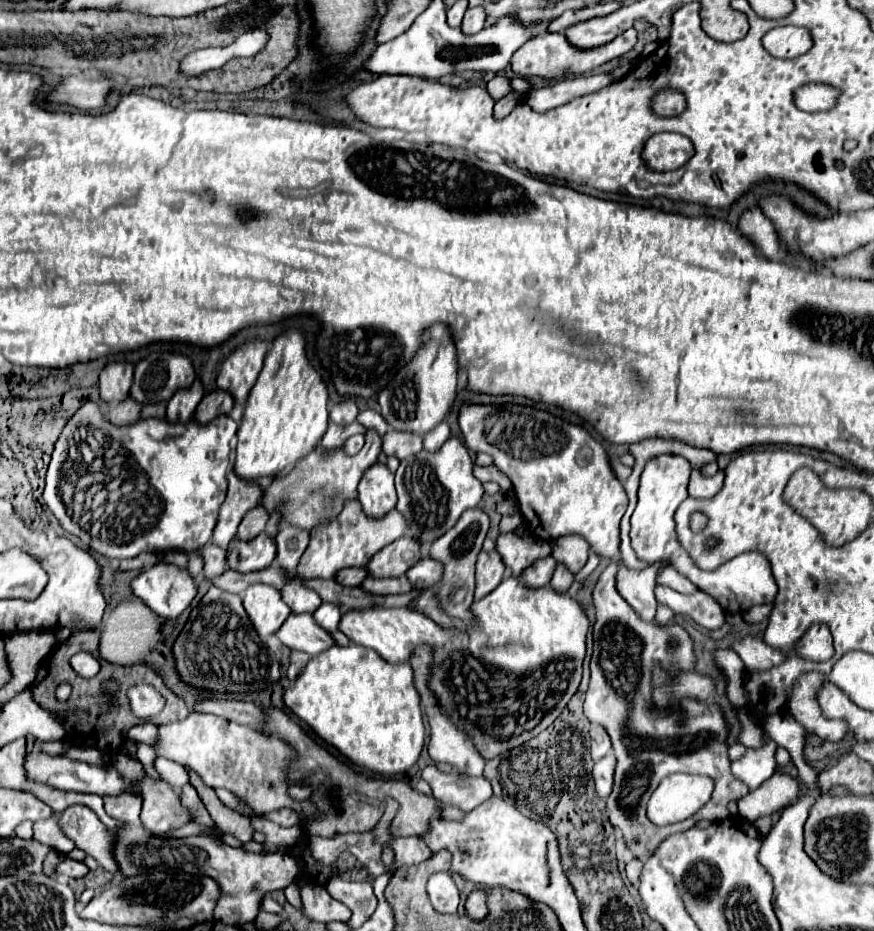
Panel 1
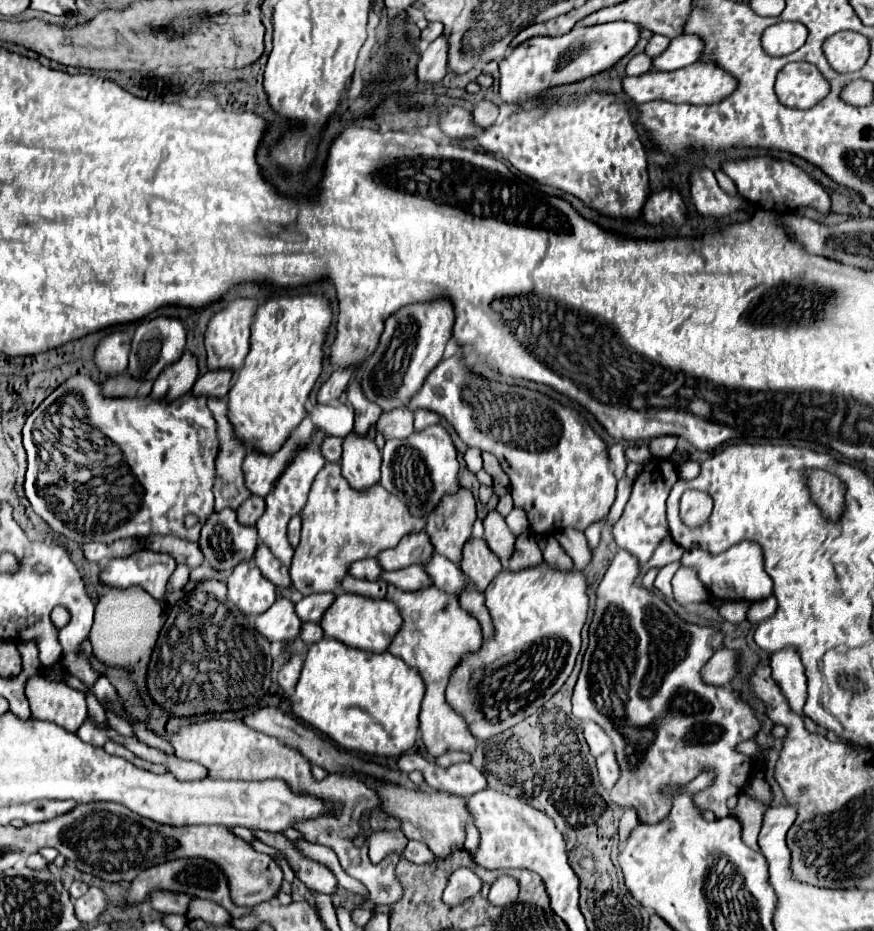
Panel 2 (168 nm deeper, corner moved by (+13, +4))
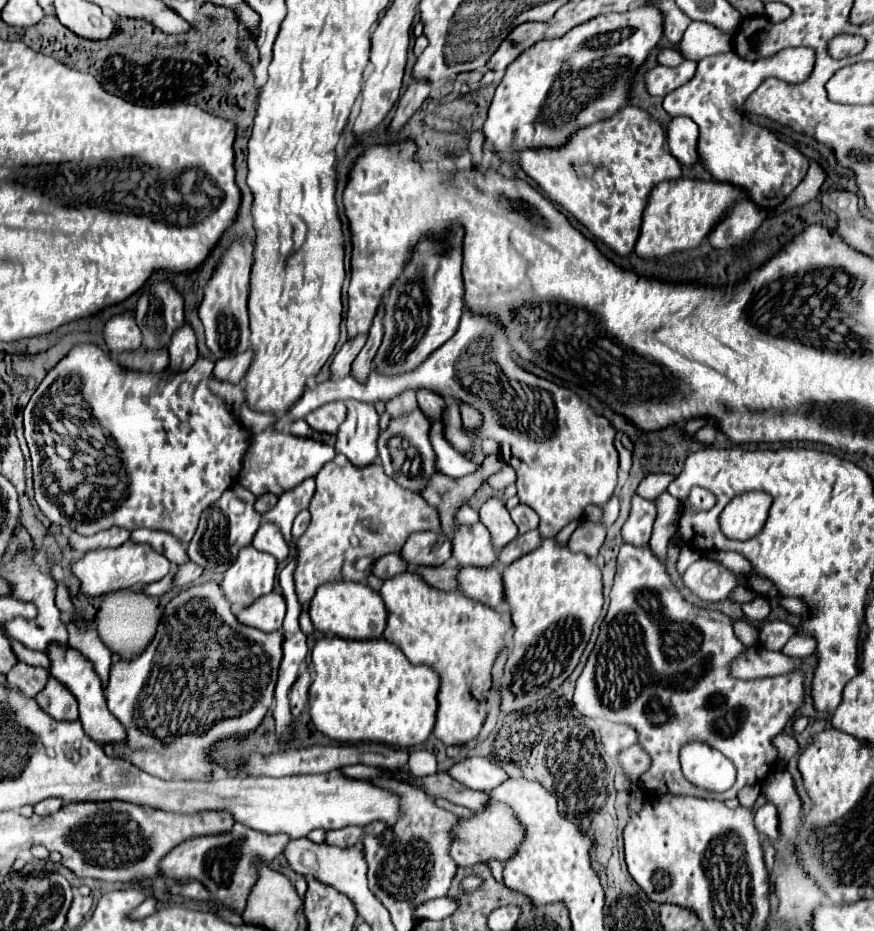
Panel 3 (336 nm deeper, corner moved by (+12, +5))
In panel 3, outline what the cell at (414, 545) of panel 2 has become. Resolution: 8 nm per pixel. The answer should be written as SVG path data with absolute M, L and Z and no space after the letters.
M442 531L414 533L400 549L400 557L408 565L444 565L450 555L450 539Z

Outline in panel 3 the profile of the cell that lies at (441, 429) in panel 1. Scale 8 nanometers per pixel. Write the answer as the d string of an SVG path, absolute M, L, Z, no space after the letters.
M418 391L418 407L430 421L442 421L442 413L446 409L446 401L440 395L434 395L434 391Z

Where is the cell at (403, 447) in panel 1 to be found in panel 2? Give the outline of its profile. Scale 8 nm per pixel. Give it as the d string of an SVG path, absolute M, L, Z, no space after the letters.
M409 408L383 412L377 422L377 432L385 438L407 438L413 432L413 412Z

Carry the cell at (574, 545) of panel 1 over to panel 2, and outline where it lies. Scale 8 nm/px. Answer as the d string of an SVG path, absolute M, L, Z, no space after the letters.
M565 528L565 530L557 532L557 540L565 548L565 552L573 558L575 570L583 570L591 562L593 554L591 554L589 542L587 542L587 538L585 538L585 534L581 530Z

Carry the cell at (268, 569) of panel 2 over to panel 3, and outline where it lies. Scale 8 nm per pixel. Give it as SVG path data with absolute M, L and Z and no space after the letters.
M262 523L260 525L260 529L254 535L252 545L258 551L264 551L264 553L270 553L272 557L276 557L278 563L282 563L288 557L288 553L290 553L290 549L284 543L280 531L276 527L272 527L272 523Z

